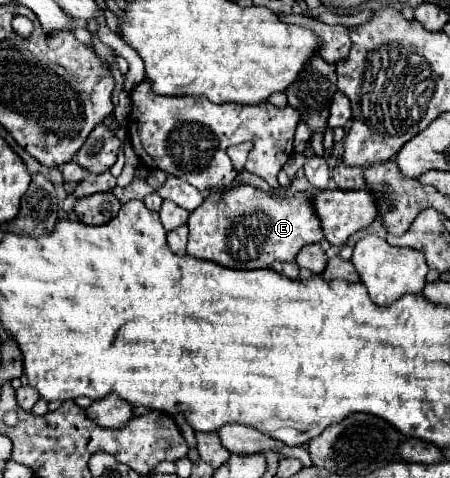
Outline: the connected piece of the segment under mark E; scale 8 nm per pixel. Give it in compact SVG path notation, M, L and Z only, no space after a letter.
M238 185L232 193L210 193L204 203L190 213L188 219L188 255L196 259L208 259L218 265L230 269L264 269L274 261L294 261L296 253L310 243L320 243L324 239L320 221L316 221L316 213L312 213L312 197L310 195L294 195L294 197L272 197L250 185Z

